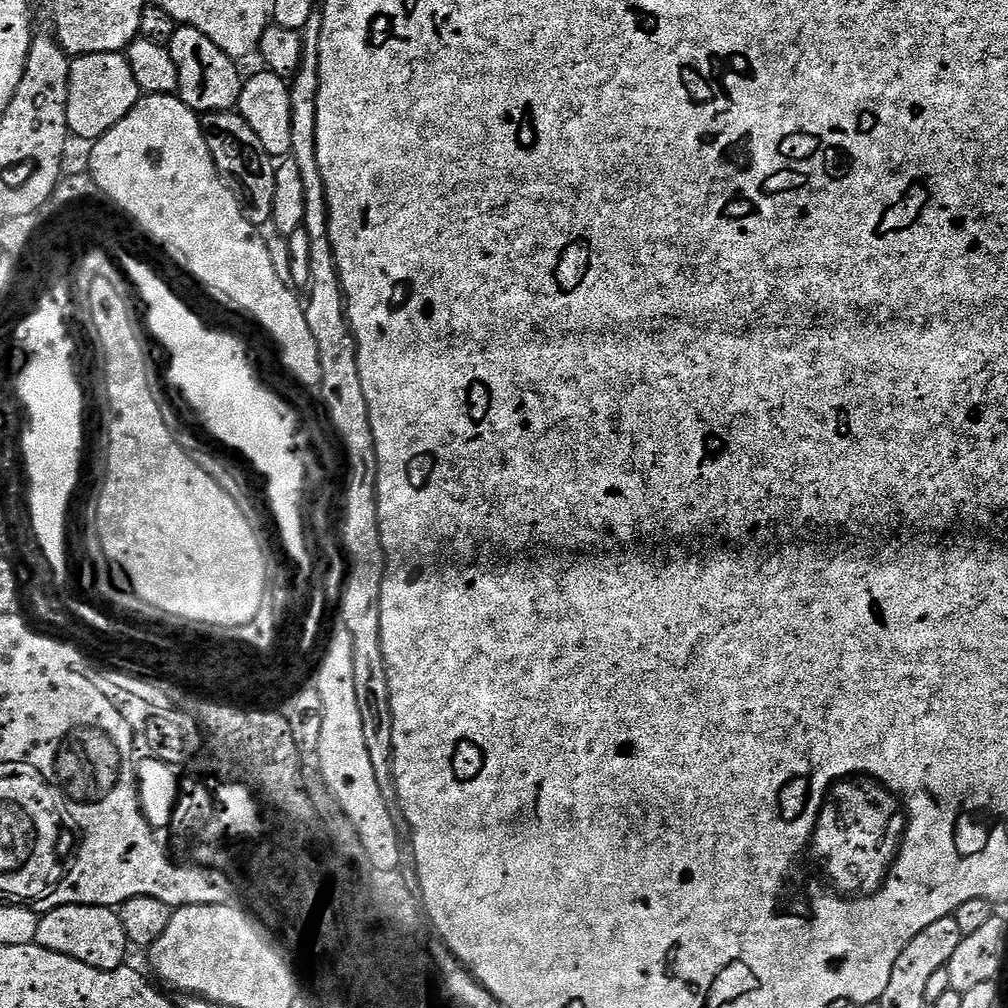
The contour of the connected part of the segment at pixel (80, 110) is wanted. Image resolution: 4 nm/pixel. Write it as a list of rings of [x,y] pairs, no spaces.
[[[103,52],[89,56],[77,56],[71,61],[68,79],[68,130],[69,133],[95,141],[110,130],[133,106],[140,101],[141,91],[134,82],[127,55],[118,52]]]

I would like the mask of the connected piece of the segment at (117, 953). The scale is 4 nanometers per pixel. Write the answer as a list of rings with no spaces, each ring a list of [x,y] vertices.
[[[89,904],[58,906],[54,910],[43,913],[38,922],[35,943],[46,950],[66,954],[78,962],[86,962],[86,966],[94,966],[98,970],[125,967],[127,960],[124,959],[130,951],[126,930],[122,930],[119,911]]]

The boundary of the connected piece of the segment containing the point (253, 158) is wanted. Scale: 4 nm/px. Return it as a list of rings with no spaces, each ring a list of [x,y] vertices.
[[[239,111],[209,112],[203,117],[206,146],[214,158],[214,166],[220,181],[234,194],[242,214],[253,226],[267,225],[272,218],[275,198],[277,165],[274,158],[262,146],[258,134],[250,130],[248,123],[240,117]]]

